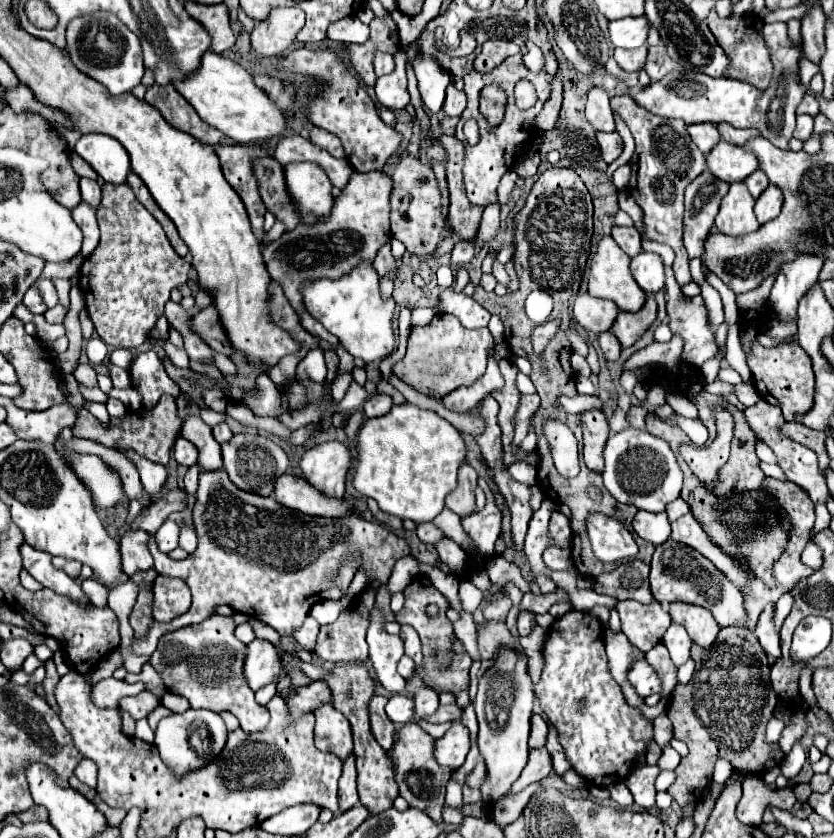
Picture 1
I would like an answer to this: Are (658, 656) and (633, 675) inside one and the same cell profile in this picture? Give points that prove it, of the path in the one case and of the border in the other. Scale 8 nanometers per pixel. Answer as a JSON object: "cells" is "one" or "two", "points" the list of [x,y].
{"cells":"two","points":[[645,659],[662,679],[663,684],[659,692]]}

